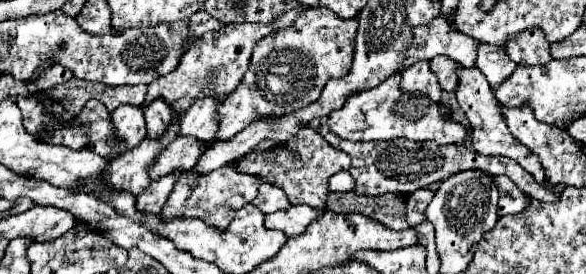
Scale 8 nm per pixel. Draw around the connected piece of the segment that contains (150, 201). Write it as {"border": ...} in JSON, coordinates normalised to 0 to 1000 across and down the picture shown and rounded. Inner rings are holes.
{"border":[[[290,635],[290,650],[273,650],[270,664],[259,664],[256,693],[249,693],[249,708],[239,708],[232,730],[235,774],[273,781],[280,737],[287,730],[287,715],[297,693],[304,657],[307,657],[307,635]]]}

